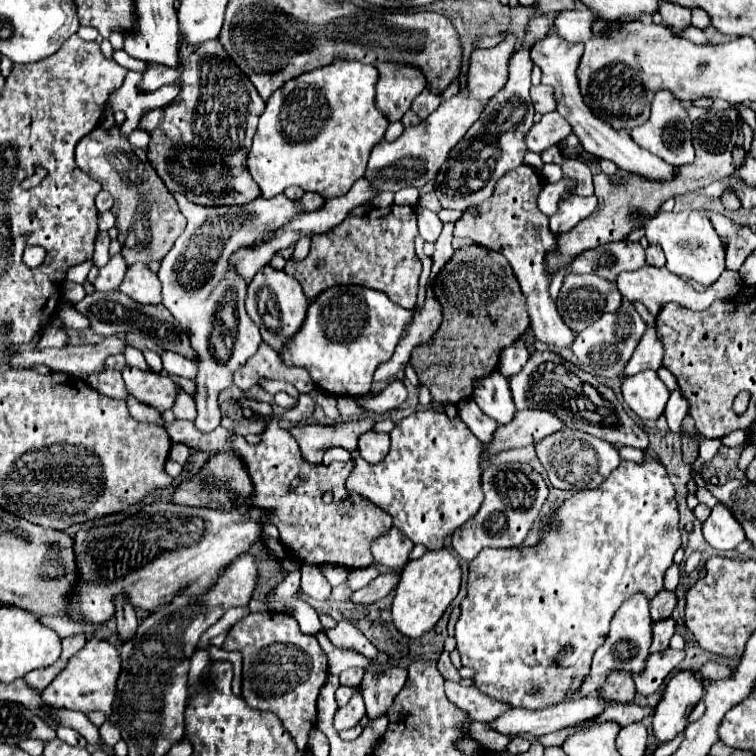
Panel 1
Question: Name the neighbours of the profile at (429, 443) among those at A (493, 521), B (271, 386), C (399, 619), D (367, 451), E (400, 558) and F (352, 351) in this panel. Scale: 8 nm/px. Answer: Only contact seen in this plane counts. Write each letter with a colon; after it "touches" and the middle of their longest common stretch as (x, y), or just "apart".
A: touches (478, 508)
B: apart
C: touches (438, 549)
D: touches (379, 461)
E: touches (403, 533)
F: apart

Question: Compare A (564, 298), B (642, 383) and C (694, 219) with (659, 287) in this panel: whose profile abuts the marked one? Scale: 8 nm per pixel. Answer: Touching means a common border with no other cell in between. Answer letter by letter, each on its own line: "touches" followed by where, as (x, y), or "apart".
A: touches (619, 292)
B: apart
C: touches (672, 272)

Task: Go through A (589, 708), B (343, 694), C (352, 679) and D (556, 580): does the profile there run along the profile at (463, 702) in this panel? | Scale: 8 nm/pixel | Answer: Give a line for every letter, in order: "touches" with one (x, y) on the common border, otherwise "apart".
A: touches (500, 715)
B: apart
C: apart
D: touches (492, 697)

